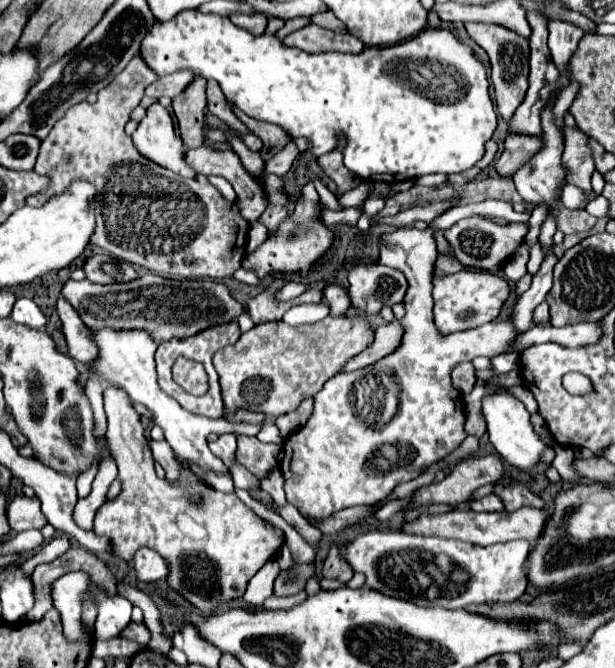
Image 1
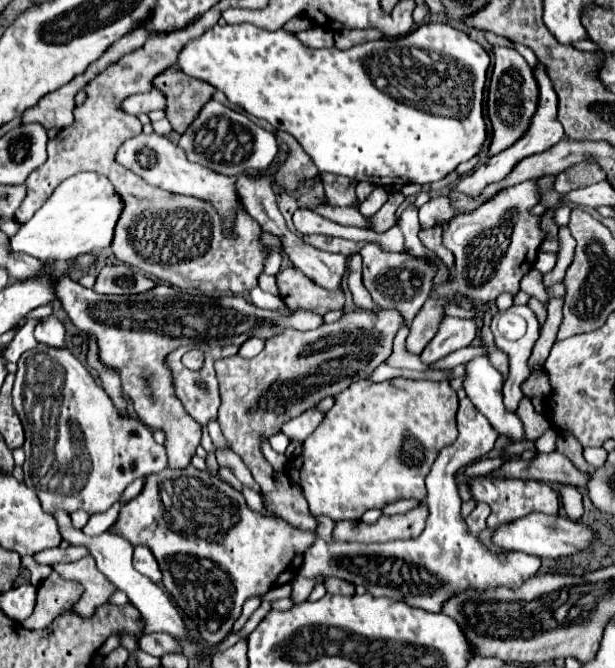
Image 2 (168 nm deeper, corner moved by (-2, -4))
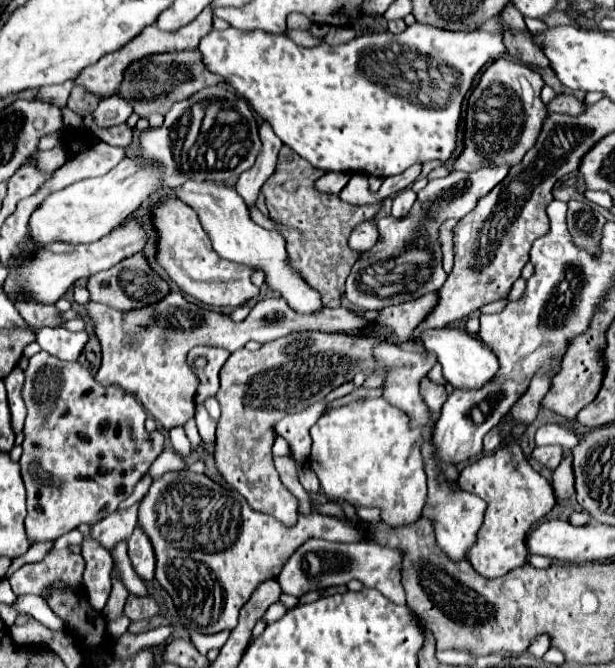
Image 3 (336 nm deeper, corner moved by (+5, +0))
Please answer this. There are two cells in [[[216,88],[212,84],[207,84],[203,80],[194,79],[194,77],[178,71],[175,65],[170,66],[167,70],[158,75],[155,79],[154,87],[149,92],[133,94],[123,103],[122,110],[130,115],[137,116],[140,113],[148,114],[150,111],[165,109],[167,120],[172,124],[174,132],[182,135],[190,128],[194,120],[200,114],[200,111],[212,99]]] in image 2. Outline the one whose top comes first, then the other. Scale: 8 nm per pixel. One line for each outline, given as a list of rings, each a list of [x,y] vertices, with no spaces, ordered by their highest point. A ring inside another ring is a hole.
[[[175,65],[158,75],[154,87],[166,95],[165,115],[174,132],[182,135],[212,99],[216,88],[178,71]]]
[[[152,87],[149,92],[133,94],[123,103],[122,110],[130,115],[137,116],[140,113],[148,114],[150,111],[165,109],[167,105],[166,95],[162,89]]]

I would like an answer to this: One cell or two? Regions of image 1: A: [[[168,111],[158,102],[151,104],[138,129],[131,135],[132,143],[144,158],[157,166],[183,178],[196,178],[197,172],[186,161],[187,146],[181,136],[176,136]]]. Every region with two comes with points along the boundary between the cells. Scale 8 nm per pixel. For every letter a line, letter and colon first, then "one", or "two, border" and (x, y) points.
A: one

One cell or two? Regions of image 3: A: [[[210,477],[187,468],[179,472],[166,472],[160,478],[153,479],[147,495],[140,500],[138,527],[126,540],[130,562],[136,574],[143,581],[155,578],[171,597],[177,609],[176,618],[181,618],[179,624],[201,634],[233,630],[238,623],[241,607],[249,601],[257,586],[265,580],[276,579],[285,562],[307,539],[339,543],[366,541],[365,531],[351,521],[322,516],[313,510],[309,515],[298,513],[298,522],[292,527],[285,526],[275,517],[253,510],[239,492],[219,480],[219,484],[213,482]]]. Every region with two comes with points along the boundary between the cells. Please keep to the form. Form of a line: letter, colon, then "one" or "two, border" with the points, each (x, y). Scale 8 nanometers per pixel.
A: two, border (138, 527), (144, 531), (153, 545), (155, 559), (154, 577)

